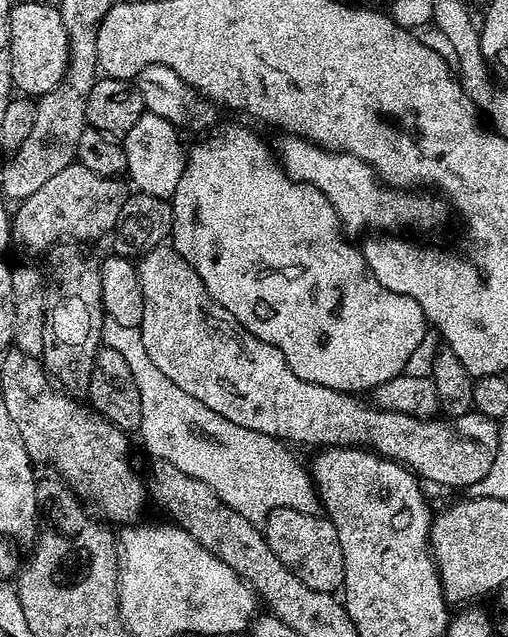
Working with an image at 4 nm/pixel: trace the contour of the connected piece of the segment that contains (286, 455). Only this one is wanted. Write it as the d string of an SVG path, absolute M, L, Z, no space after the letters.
M105 319L100 338L103 347L118 350L118 354L122 354L122 358L126 358L131 372L134 373L134 382L138 382L138 394L142 394L142 426L138 436L139 439L144 439L144 448L149 452L149 457L170 462L174 466L178 466L178 470L182 470L182 474L190 474L190 478L198 478L198 482L206 482L206 486L210 486L210 490L214 490L214 494L218 494L218 498L222 498L222 502L226 502L226 506L230 506L230 510L242 514L242 518L246 518L251 524L257 526L263 525L264 521L268 519L268 515L279 508L298 510L302 514L310 514L311 516L317 515L321 511L320 495L316 492L316 486L312 482L309 469L305 465L303 468L296 461L295 454L291 452L293 449L285 441L275 440L270 434L258 434L254 430L246 430L246 426L234 426L234 422L230 422L230 418L222 418L222 414L214 414L214 410L210 410L210 406L205 406L202 402L198 402L198 398L194 398L191 394L186 394L186 390L182 390L175 382L170 382L170 378L166 378L166 374L162 374L162 370L158 370L158 366L154 366L150 354L146 354L146 346L142 346L142 334L139 328L122 326L119 322Z

